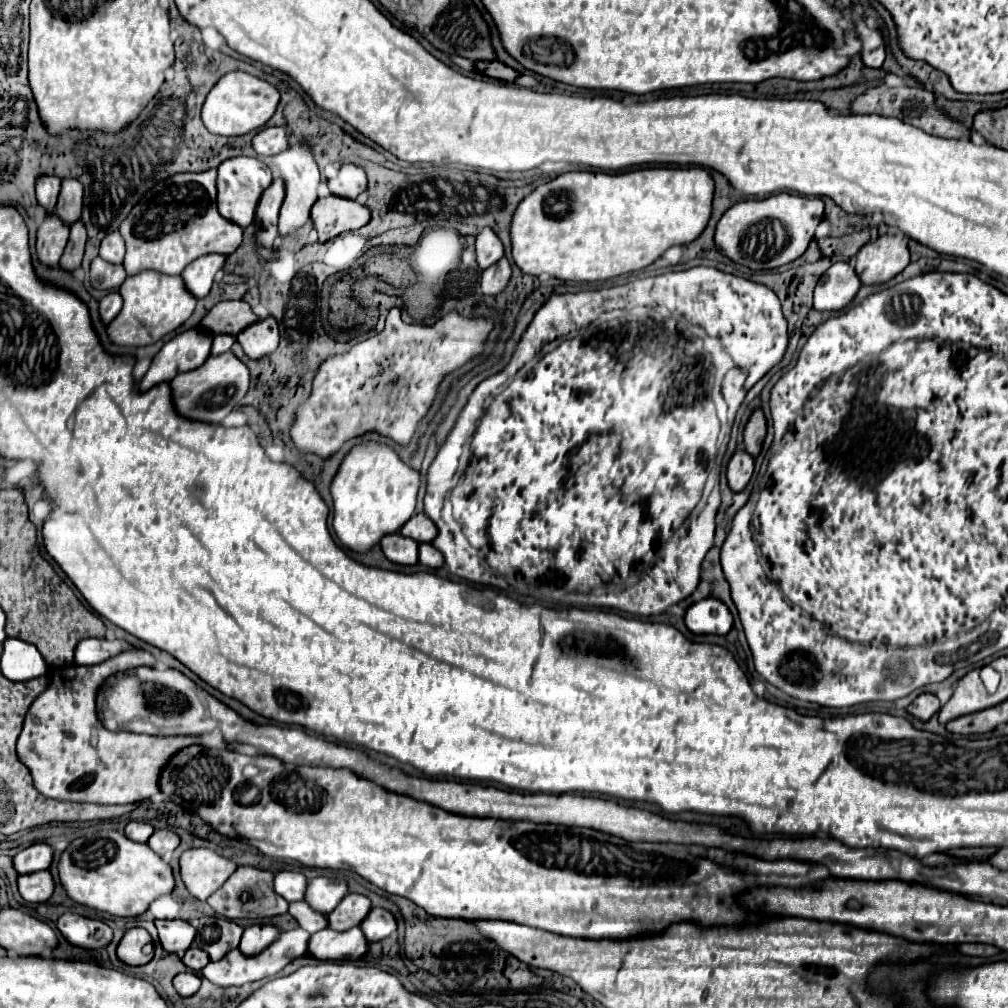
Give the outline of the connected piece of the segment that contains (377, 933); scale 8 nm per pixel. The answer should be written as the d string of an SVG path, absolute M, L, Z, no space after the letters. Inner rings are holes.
M371 908L369 916L365 918L365 922L359 924L359 928L365 932L365 938L369 942L377 942L393 934L397 930L397 924L395 924L395 918L387 910Z

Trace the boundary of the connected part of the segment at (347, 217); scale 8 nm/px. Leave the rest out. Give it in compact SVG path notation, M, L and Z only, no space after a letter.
M327 196L313 204L311 222L319 234L319 242L327 242L343 232L365 226L369 222L369 210L357 200Z

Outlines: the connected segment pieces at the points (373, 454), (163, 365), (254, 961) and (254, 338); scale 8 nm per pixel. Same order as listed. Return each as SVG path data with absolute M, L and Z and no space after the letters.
M365 440L355 444L339 464L331 480L333 530L341 544L355 552L367 552L381 536L401 530L405 520L415 514L415 500L421 486L421 472L407 466L385 442Z
M199 326L175 334L155 354L147 374L139 382L139 390L149 390L159 382L169 382L177 372L195 370L211 354L213 334Z
M295 928L295 930L289 930L289 932L283 932L265 952L257 954L257 956L245 956L241 954L241 950L233 950L229 952L227 956L223 956L221 960L217 962L209 962L201 974L215 986L219 988L229 988L229 986L243 986L243 984L249 984L249 982L255 982L255 980L265 980L265 978L271 978L275 976L277 972L281 972L291 960L303 956L307 952L307 940L309 940L309 932L305 932L303 928Z
M265 318L247 326L245 330L241 330L241 334L237 334L237 342L253 360L275 352L275 348L279 346L279 328L275 318Z

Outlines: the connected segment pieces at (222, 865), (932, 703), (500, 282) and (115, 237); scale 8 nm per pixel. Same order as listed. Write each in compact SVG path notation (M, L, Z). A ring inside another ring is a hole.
M193 848L181 854L179 858L179 874L191 896L197 900L207 900L223 882L235 872L237 864L227 860L213 850Z
M925 692L925 694L919 694L911 704L909 704L909 714L913 714L913 716L917 716L917 718L921 718L921 720L929 720L935 712L939 712L939 708L941 708L941 704L939 704L939 698L935 696L935 694L929 694L929 692Z
M501 258L497 264L493 264L491 268L487 268L483 272L481 278L481 290L485 296L497 296L505 290L507 282L509 282L509 274L511 274L511 266L507 262L507 258Z
M119 230L109 232L109 234L105 236L105 240L101 240L99 256L101 256L103 260L113 262L113 264L123 262L123 256L125 256L125 242L123 242Z

